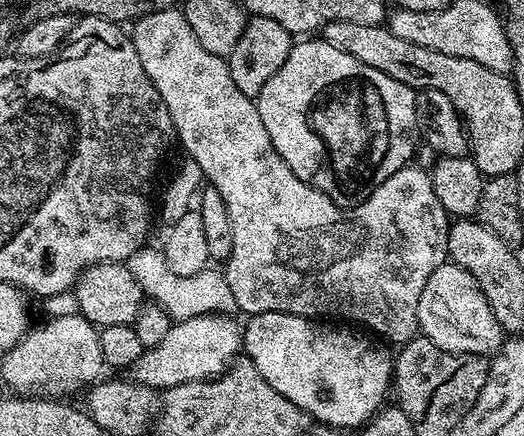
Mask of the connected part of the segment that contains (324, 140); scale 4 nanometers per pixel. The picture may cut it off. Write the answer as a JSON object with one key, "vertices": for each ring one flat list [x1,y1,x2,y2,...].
{"vertices":[[312,36,293,45,282,68,262,84,262,92,254,101,262,124,266,124,270,144,274,144,278,156,286,160,286,168,290,168,298,180,330,196,334,204,351,208,365,202,382,180,390,180,394,172,413,161,421,137,416,96,417,91,405,82,378,72,378,68,370,68,370,64,362,64,362,60,354,60,350,52,326,44,323,37]]}

